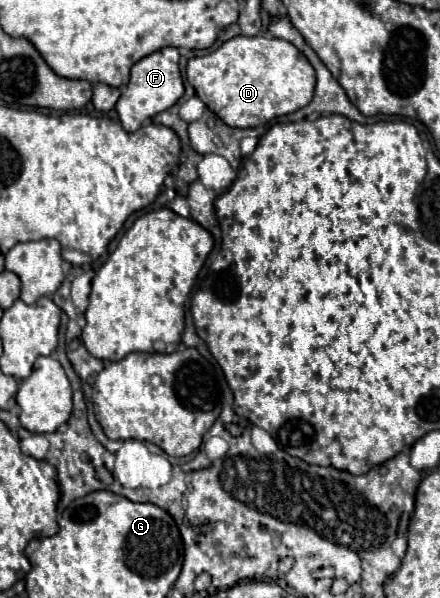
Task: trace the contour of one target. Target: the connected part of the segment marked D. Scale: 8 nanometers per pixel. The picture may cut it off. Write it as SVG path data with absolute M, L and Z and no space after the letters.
M235 36L215 52L187 62L187 80L203 104L231 128L255 128L291 114L311 102L315 70L287 40L269 36Z

